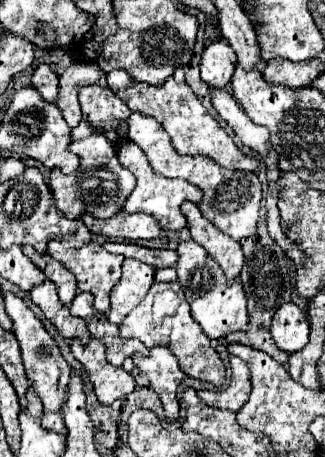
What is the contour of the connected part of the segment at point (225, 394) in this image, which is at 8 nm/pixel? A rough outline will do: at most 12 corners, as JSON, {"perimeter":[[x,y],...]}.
{"perimeter":[[230,358],[228,388],[200,390],[208,406],[238,412],[252,388],[250,368]]}

